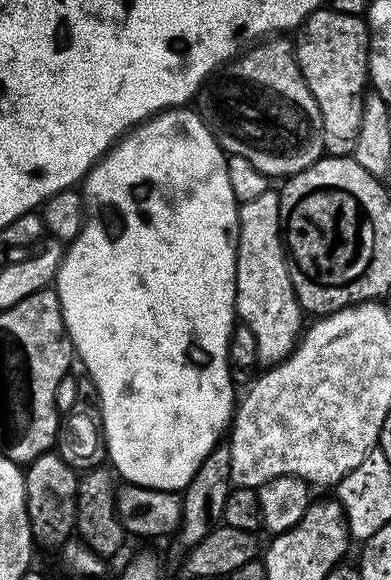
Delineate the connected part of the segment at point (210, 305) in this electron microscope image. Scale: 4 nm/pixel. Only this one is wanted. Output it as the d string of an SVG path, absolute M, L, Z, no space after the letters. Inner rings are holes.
M169 109L161 111L159 115L152 116L139 123L137 127L133 127L123 139L120 139L115 145L104 154L104 158L97 159L96 164L89 169L87 175L82 180L82 194L84 196L84 205L86 208L86 222L84 228L80 231L80 235L74 242L67 244L64 259L60 262L60 268L56 274L56 282L54 289L60 298L62 305L62 317L64 324L68 330L69 337L72 338L72 346L75 354L84 362L84 367L88 370L88 375L92 378L92 383L96 386L96 395L100 398L98 402L98 414L102 420L104 428L104 437L106 440L106 455L110 460L111 466L114 468L115 474L119 476L124 483L137 483L143 487L150 489L158 489L159 491L175 491L183 492L185 485L190 481L190 477L194 477L194 473L198 469L198 465L202 465L202 461L206 461L208 454L218 446L221 442L220 434L229 430L230 424L234 418L234 399L232 403L232 390L234 384L230 373L228 372L228 342L232 336L232 328L237 322L236 314L236 239L240 236L240 212L238 204L234 197L234 189L230 189L230 177L228 176L228 161L226 152L220 146L218 140L212 135L212 130L208 128L208 124L204 122L199 114L188 111L192 109Z

